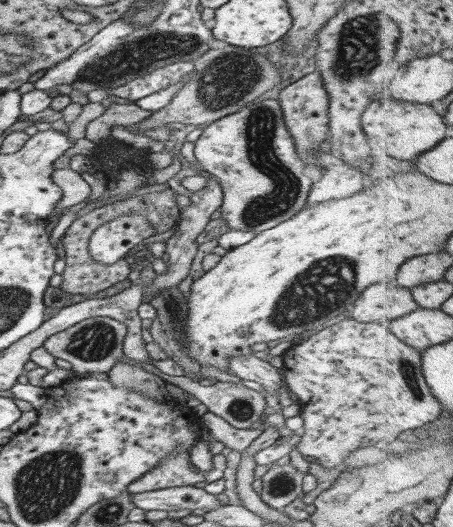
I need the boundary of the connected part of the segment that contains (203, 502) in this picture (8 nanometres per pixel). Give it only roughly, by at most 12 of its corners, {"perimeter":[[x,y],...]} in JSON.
{"perimeter":[[174,486],[130,493],[142,510],[204,510],[220,500],[204,489]]}

